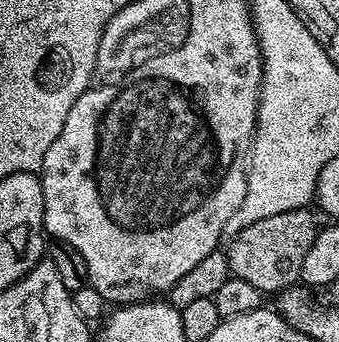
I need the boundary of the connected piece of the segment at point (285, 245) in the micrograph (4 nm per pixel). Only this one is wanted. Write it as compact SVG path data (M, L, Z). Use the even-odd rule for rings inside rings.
M304 209L276 213L274 217L265 217L249 225L249 229L241 229L241 233L230 240L231 248L225 251L232 275L241 277L241 281L249 281L249 285L264 293L278 293L296 286L301 277L301 265L313 245L317 230L315 219L309 212Z

